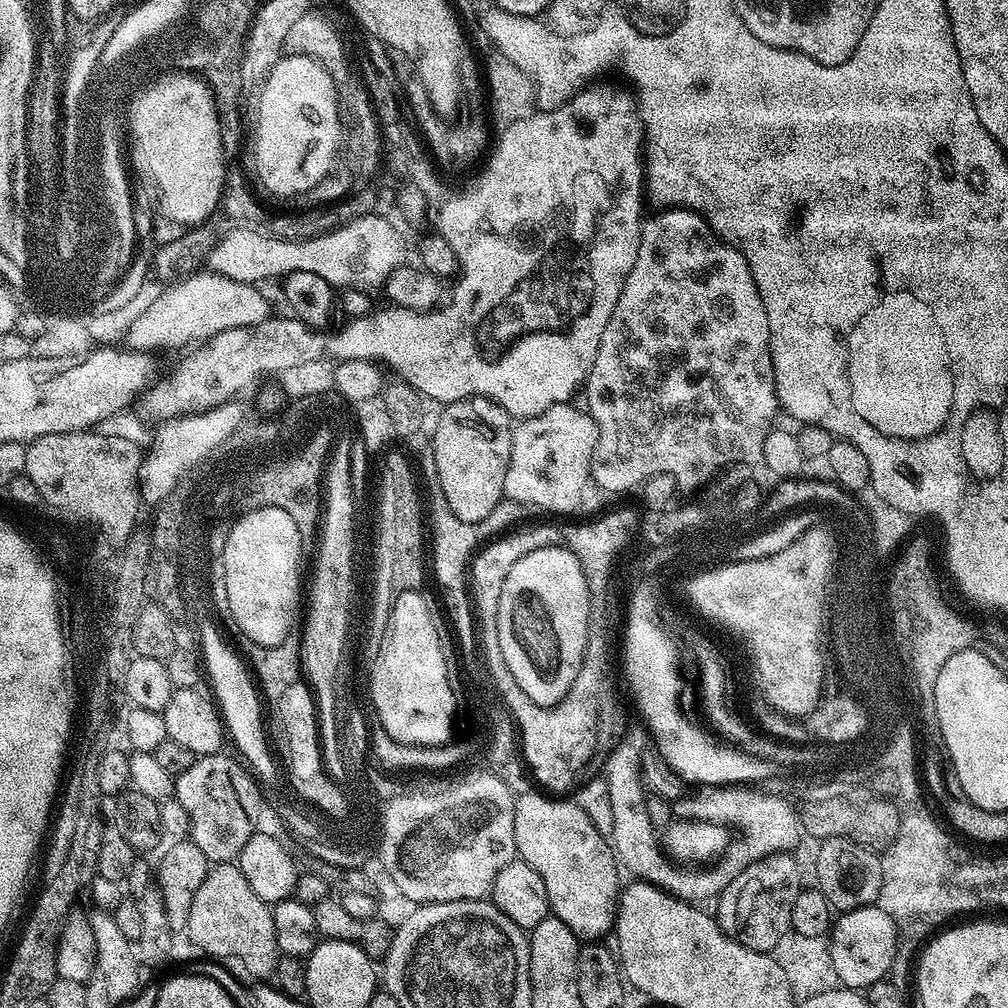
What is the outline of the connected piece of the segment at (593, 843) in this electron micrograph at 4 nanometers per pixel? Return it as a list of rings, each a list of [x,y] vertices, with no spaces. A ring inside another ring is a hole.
[[[542,794],[538,798],[525,798],[520,801],[520,806],[514,810],[516,851],[519,859],[534,866],[542,882],[546,882],[551,915],[566,922],[566,926],[570,926],[570,930],[574,930],[576,936],[592,942],[597,938],[604,938],[607,932],[609,935],[613,931],[622,891],[621,869],[618,867],[617,857],[609,841],[602,834],[598,834],[598,830],[594,830],[594,822],[590,822],[590,818],[586,818],[586,814],[582,814],[582,810],[574,802],[568,801],[567,804],[562,799],[564,798],[553,798],[551,795]]]

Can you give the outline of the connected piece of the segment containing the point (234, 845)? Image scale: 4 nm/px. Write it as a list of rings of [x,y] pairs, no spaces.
[[[224,755],[199,757],[194,766],[190,766],[190,770],[175,777],[174,798],[184,807],[186,814],[190,814],[190,838],[213,865],[239,861],[246,842],[250,842],[250,838],[257,831],[256,819],[260,816],[260,804],[262,806],[260,789],[249,769],[239,759],[231,760]]]

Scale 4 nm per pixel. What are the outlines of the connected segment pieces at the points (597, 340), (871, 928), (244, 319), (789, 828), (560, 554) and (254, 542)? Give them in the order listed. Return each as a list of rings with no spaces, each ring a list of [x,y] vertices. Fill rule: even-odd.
[[[590,86],[585,90],[581,90],[576,93],[572,99],[567,100],[565,104],[562,106],[558,106],[552,112],[545,112],[543,116],[536,117],[536,119],[531,119],[523,121],[523,123],[515,124],[515,127],[511,128],[511,131],[507,132],[507,135],[504,136],[503,144],[495,145],[490,152],[490,155],[487,157],[486,163],[488,165],[484,168],[484,173],[480,176],[480,181],[477,182],[473,188],[467,188],[466,186],[461,187],[460,191],[460,200],[452,200],[452,204],[448,204],[448,208],[444,208],[444,216],[439,216],[434,220],[435,231],[442,238],[446,238],[446,242],[450,242],[450,246],[454,250],[454,254],[460,260],[460,267],[458,269],[458,279],[455,281],[456,289],[452,292],[452,301],[449,302],[448,305],[445,303],[443,306],[437,307],[435,310],[426,312],[426,313],[418,313],[412,312],[409,308],[398,308],[395,306],[387,306],[388,308],[384,308],[379,312],[379,310],[373,310],[369,313],[368,316],[358,317],[356,319],[349,319],[347,321],[348,325],[345,326],[341,332],[334,332],[330,336],[325,334],[323,331],[316,330],[316,338],[310,338],[312,342],[314,342],[314,362],[319,361],[321,357],[325,356],[328,358],[335,358],[337,361],[341,360],[371,360],[373,362],[381,362],[389,364],[390,367],[394,368],[399,374],[399,379],[403,381],[403,383],[410,385],[412,388],[416,388],[423,394],[424,396],[428,396],[431,399],[436,399],[438,403],[442,405],[453,404],[454,402],[458,402],[459,400],[468,400],[472,396],[485,396],[488,400],[492,400],[496,404],[501,404],[505,410],[508,411],[509,416],[513,418],[523,418],[525,416],[537,416],[538,414],[545,412],[547,408],[550,406],[554,406],[555,404],[566,404],[569,403],[573,398],[572,395],[577,395],[578,389],[583,385],[584,381],[588,378],[588,372],[592,368],[592,363],[594,362],[594,358],[598,354],[598,346],[602,342],[602,334],[606,330],[606,322],[610,322],[610,314],[614,314],[614,306],[618,306],[618,294],[622,294],[622,286],[624,285],[624,279],[630,274],[630,270],[634,270],[634,258],[638,258],[638,246],[640,245],[640,229],[642,227],[642,218],[634,218],[634,216],[622,216],[622,214],[614,214],[612,212],[612,202],[610,202],[610,198],[606,198],[606,190],[604,190],[604,186],[602,186],[602,180],[600,178],[556,178],[556,176],[586,176],[586,174],[594,174],[596,172],[596,168],[598,168],[598,164],[600,164],[600,160],[602,160],[602,152],[614,152],[614,148],[624,148],[624,146],[628,146],[628,144],[641,144],[644,143],[644,129],[640,123],[640,117],[637,115],[638,105],[633,99],[631,95],[628,96],[612,96],[612,92],[608,88],[595,88],[596,86]],[[536,158],[546,158],[546,160],[550,160],[550,164],[548,162],[544,162],[544,164],[540,164],[540,162],[536,162]],[[542,174],[552,174],[550,178],[540,178]]]
[[[877,906],[855,908],[849,912],[840,912],[830,929],[830,958],[834,962],[834,974],[838,974],[840,984],[853,990],[868,990],[872,984],[885,979],[898,955],[898,925],[894,917]]]
[[[194,274],[185,277],[173,288],[165,290],[161,296],[157,295],[152,304],[146,306],[140,314],[133,317],[131,324],[126,329],[128,335],[127,347],[134,353],[149,354],[155,348],[184,348],[195,345],[197,342],[207,342],[211,336],[222,330],[234,330],[238,326],[257,324],[269,319],[268,304],[264,301],[265,293],[257,285],[234,282],[218,274]]]
[[[643,727],[632,728],[608,753],[608,763],[606,775],[610,786],[610,806],[614,806],[614,830],[610,837],[611,847],[618,857],[619,863],[625,869],[629,868],[633,872],[633,877],[639,878],[643,883],[654,884],[664,891],[672,893],[673,896],[687,900],[689,902],[704,902],[711,896],[719,894],[723,888],[731,889],[739,881],[741,874],[754,862],[758,862],[767,856],[785,854],[789,845],[796,841],[796,831],[800,829],[800,824],[794,822],[792,814],[796,810],[791,803],[781,804],[783,795],[774,794],[771,796],[768,790],[759,793],[745,791],[723,791],[709,790],[700,791],[699,795],[688,792],[684,787],[680,791],[680,803],[684,814],[702,814],[702,812],[724,812],[724,818],[730,818],[732,822],[740,824],[746,828],[746,838],[742,846],[732,848],[728,859],[718,858],[707,870],[704,880],[692,878],[692,886],[678,876],[678,872],[672,872],[662,858],[658,856],[652,836],[650,836],[650,826],[646,820],[644,810],[640,808],[640,784],[644,778],[654,770],[654,754],[656,748],[653,741],[646,735]]]
[[[556,547],[539,548],[526,554],[526,558],[514,562],[506,574],[501,598],[498,599],[497,632],[502,654],[506,657],[514,679],[523,688],[528,688],[530,695],[536,696],[536,700],[543,704],[559,704],[571,684],[581,679],[580,667],[586,650],[588,616],[592,613],[592,597],[588,595],[586,578],[578,558],[571,548]]]
[[[247,512],[229,530],[223,554],[228,612],[239,631],[263,648],[283,645],[293,631],[292,604],[296,604],[296,528],[284,512]]]

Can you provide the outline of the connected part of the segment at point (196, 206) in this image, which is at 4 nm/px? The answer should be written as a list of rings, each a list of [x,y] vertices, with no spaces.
[[[198,76],[193,80],[189,80],[188,77],[176,77],[176,79],[164,80],[163,83],[156,84],[156,88],[152,88],[152,92],[144,92],[144,96],[140,96],[140,100],[136,100],[136,108],[132,108],[132,124],[136,124],[140,144],[144,144],[144,156],[148,156],[148,164],[152,164],[152,168],[156,168],[156,176],[160,176],[160,184],[164,184],[164,192],[168,192],[168,196],[164,196],[164,206],[159,211],[168,208],[168,212],[172,212],[171,223],[176,226],[179,224],[195,226],[202,223],[219,206],[220,195],[223,194],[223,185],[220,180],[226,174],[226,168],[224,168],[224,140],[226,144],[226,136],[222,131],[216,99],[208,82]]]

